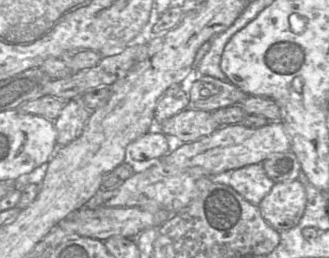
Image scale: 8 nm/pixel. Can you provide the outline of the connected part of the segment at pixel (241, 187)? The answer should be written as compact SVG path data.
M262 163L247 165L213 176L212 181L229 185L245 200L256 206L275 184L267 176Z

